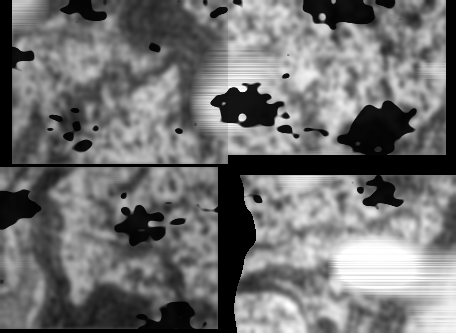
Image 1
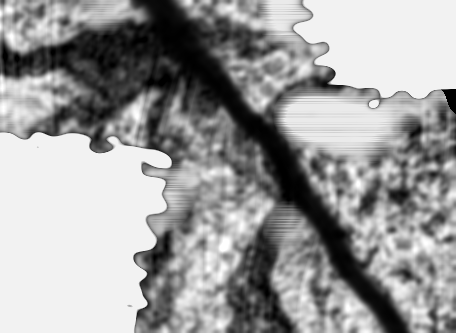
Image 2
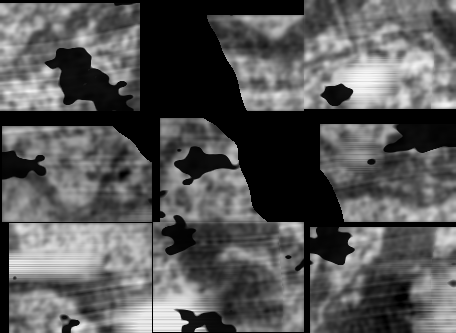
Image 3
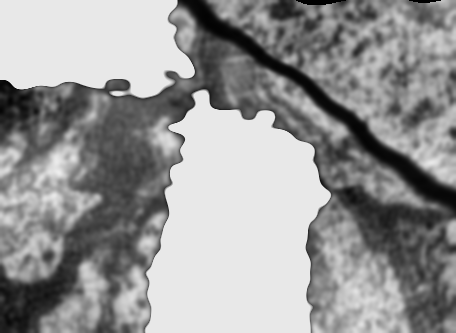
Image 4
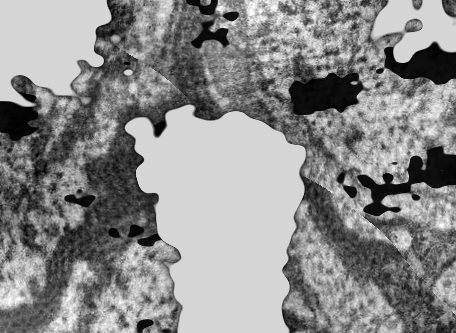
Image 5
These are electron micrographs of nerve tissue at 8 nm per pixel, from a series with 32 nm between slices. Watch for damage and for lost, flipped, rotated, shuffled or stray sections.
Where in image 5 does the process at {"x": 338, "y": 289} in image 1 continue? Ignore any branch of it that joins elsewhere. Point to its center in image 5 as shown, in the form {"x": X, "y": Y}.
{"x": 403, "y": 240}

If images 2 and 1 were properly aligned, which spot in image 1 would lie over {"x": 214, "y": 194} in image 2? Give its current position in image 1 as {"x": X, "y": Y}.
{"x": 59, "y": 64}

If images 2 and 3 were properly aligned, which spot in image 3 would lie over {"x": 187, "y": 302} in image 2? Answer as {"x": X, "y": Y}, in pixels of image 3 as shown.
{"x": 132, "y": 234}

